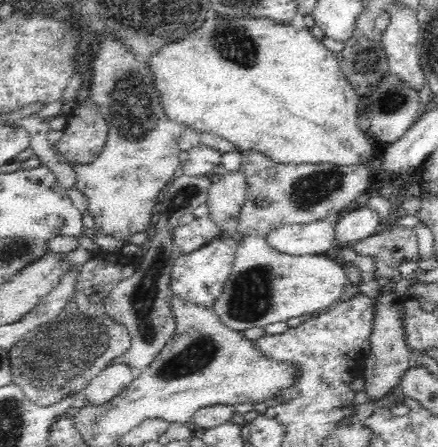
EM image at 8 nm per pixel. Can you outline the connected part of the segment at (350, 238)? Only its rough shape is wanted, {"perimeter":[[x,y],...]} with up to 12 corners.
{"perimeter":[[367,204],[333,220],[335,250],[375,234]]}

